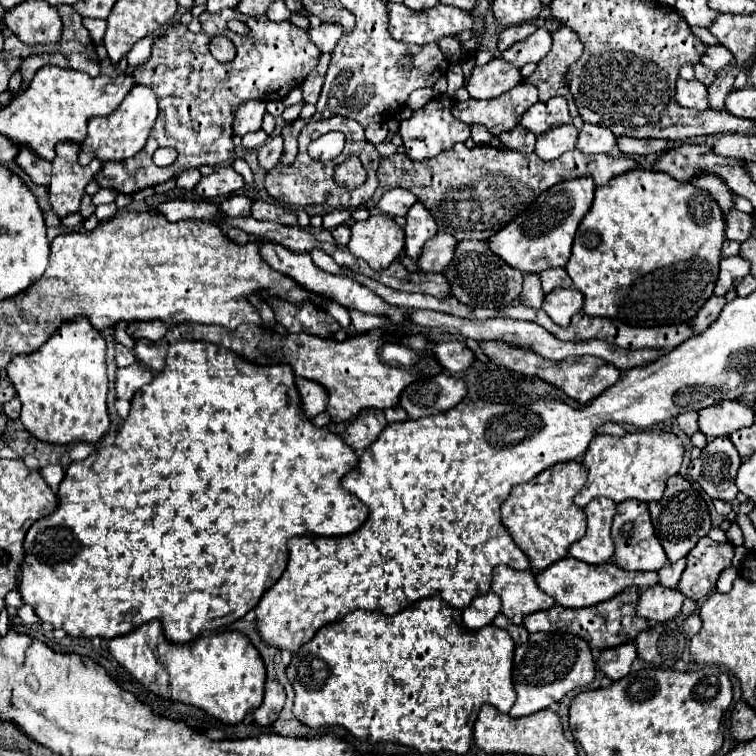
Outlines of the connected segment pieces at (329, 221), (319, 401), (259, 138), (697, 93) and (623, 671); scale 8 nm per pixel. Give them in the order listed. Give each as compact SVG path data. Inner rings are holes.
M337 209L337 211L331 211L323 217L323 229L335 229L339 227L345 219L351 219L351 211L349 209Z
M295 379L295 385L303 401L303 411L309 419L325 411L325 387L309 379Z
M255 131L255 133L249 133L249 135L243 137L243 147L245 149L257 149L265 141L267 141L267 133L265 131Z
M677 79L675 85L675 97L683 107L695 109L695 111L705 111L709 109L707 103L707 87L699 81L685 81L685 79Z
M625 643L625 645L619 645L619 647L613 647L613 649L605 649L601 651L599 655L599 669L613 681L625 677L629 671L631 671L631 665L633 661L637 659L637 651L635 651L635 645L633 643Z

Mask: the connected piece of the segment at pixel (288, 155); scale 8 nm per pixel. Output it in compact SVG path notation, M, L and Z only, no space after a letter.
M301 118L285 125L285 129L281 133L283 139L285 139L285 153L281 157L281 163L283 165L291 165L295 161L295 155L297 155L297 137L299 137L301 129L303 129L303 119Z

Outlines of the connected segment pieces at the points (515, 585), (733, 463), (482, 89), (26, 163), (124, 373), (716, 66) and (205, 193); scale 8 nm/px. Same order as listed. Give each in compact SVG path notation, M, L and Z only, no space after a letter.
M507 565L493 569L491 591L501 597L501 613L515 625L521 625L527 615L555 605L555 599L537 587L531 571L515 571Z
M717 437L705 445L701 457L691 461L689 477L701 485L711 499L733 501L737 497L735 475L741 457L729 437Z
M493 59L487 65L473 67L465 89L473 99L493 99L513 89L517 83L521 83L519 69L505 59Z
M25 147L19 149L19 155L15 157L15 163L31 177L35 185L47 187L51 181L51 163L39 159L35 153L29 153Z
M133 363L133 367L117 369L117 383L115 383L117 399L131 401L133 393L139 387L151 383L151 379L153 379L153 371L149 371L147 367L141 367L139 363Z
M717 45L717 47L709 47L705 51L705 55L701 57L701 63L705 67L709 67L711 71L721 71L721 69L725 69L725 67L729 67L733 63L733 55L731 55L731 51L727 47Z
M219 167L211 175L201 177L199 183L195 185L195 191L199 197L215 199L215 197L227 197L229 193L235 193L243 185L245 185L243 177L233 167Z

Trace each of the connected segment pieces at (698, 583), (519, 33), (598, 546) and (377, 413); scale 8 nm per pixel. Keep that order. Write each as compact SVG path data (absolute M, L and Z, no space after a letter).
M701 537L701 541L697 541L693 551L687 555L687 567L677 589L693 601L709 597L715 591L719 573L731 567L731 559L733 545L729 541L717 543L709 537Z
M521 23L521 25L509 26L498 36L497 48L502 53L517 41L527 39L537 29L535 23Z
M593 499L585 507L585 515L587 515L587 533L569 547L569 555L589 565L605 565L613 559L613 541L609 531L611 531L611 519L615 515L615 503L611 499Z
M365 409L347 425L341 437L355 451L365 451L379 437L385 425L387 425L387 419L381 409Z

